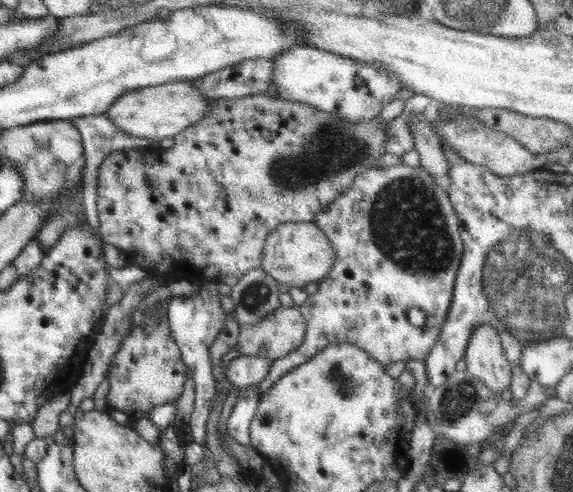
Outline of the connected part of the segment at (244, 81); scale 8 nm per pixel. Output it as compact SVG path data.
M249 58L242 62L193 79L207 98L238 98L248 95L273 94L271 78L276 69L273 59Z

